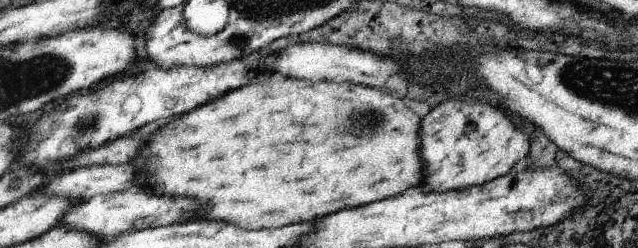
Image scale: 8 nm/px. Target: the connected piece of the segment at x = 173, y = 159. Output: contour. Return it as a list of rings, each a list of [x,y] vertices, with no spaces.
[[[273,74],[272,77],[263,81],[256,81],[240,89],[230,91],[230,95],[222,95],[222,99],[214,99],[214,103],[206,103],[198,107],[198,111],[190,111],[186,115],[178,116],[172,123],[166,125],[166,131],[159,129],[154,132],[150,143],[146,149],[138,155],[138,159],[131,165],[142,169],[146,173],[152,189],[156,193],[168,193],[168,195],[190,195],[200,203],[198,215],[210,221],[224,221],[232,225],[240,225],[244,229],[278,229],[290,224],[310,222],[316,217],[325,218],[326,215],[348,209],[348,207],[358,207],[358,205],[368,205],[372,201],[384,199],[398,195],[406,191],[408,187],[414,187],[422,179],[422,161],[420,161],[420,139],[416,139],[416,131],[420,129],[420,117],[406,107],[406,103],[398,97],[392,97],[388,93],[368,89],[362,85],[352,85],[352,83],[312,83],[312,81],[298,81],[298,79],[284,79],[280,74]]]

